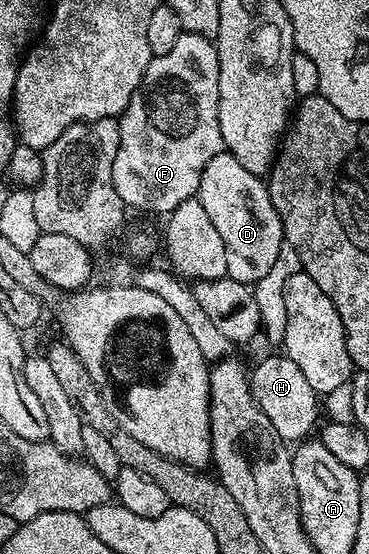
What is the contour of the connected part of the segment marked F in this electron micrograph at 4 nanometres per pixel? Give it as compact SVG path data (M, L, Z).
M183 32L177 43L171 47L169 54L152 56L129 106L124 110L119 120L119 145L117 146L117 158L113 158L113 186L121 198L121 202L128 209L140 208L143 212L163 212L169 214L181 202L192 199L198 193L201 174L205 166L209 166L209 158L213 158L219 152L224 151L223 139L221 138L221 126L219 125L219 59L215 49L215 41L205 38L201 34Z

